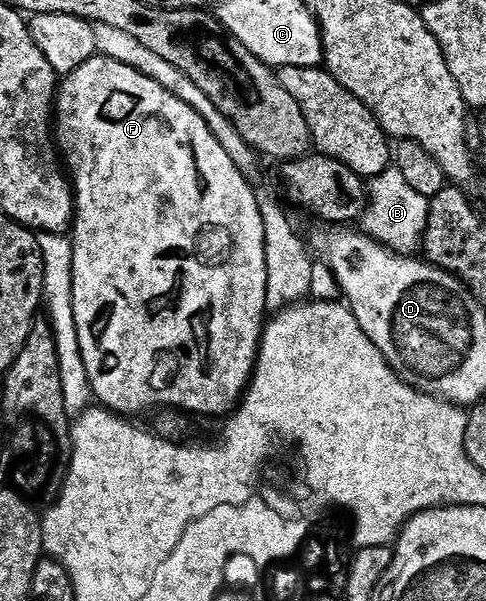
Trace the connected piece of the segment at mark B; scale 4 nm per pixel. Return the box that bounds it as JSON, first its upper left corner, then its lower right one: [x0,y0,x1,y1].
[359,167,430,255]

